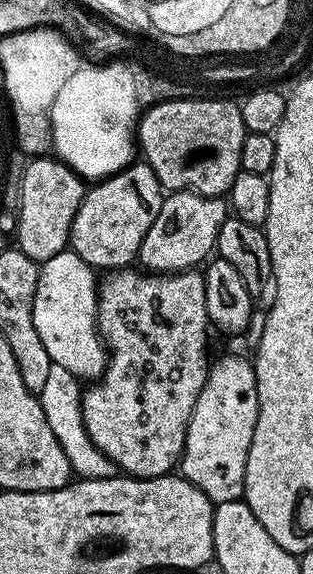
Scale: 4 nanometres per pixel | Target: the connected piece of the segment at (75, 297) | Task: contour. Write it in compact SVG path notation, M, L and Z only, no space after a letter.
M72 249L38 266L32 318L39 339L53 363L71 371L73 376L93 381L105 372L107 350L97 330L97 275L93 267Z

